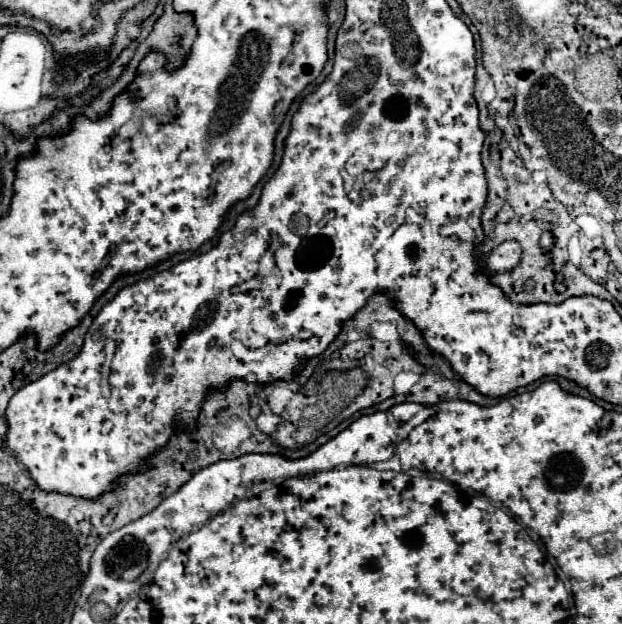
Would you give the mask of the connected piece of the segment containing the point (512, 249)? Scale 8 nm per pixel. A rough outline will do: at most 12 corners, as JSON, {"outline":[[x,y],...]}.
{"outline":[[515,240],[497,246],[487,268],[493,272],[513,270],[521,260]]}

